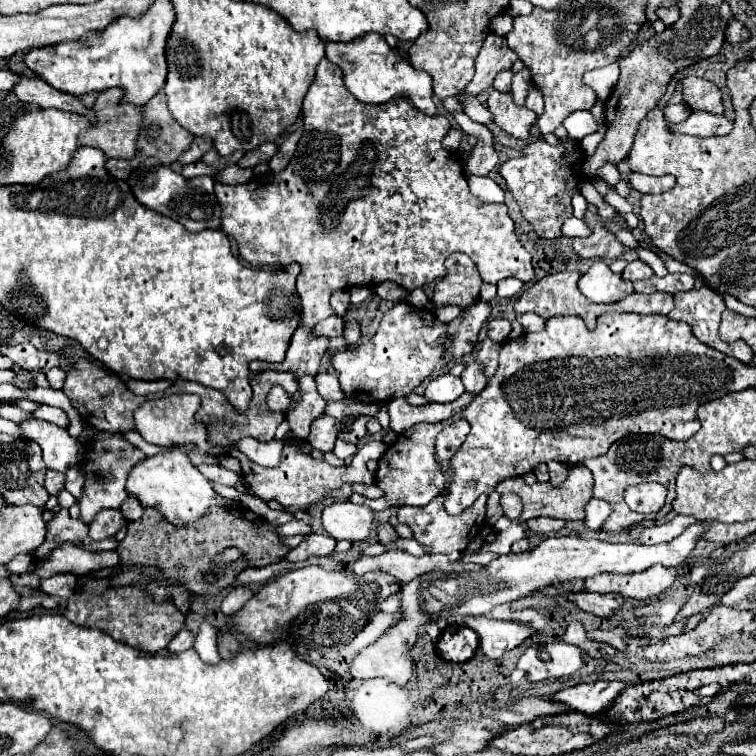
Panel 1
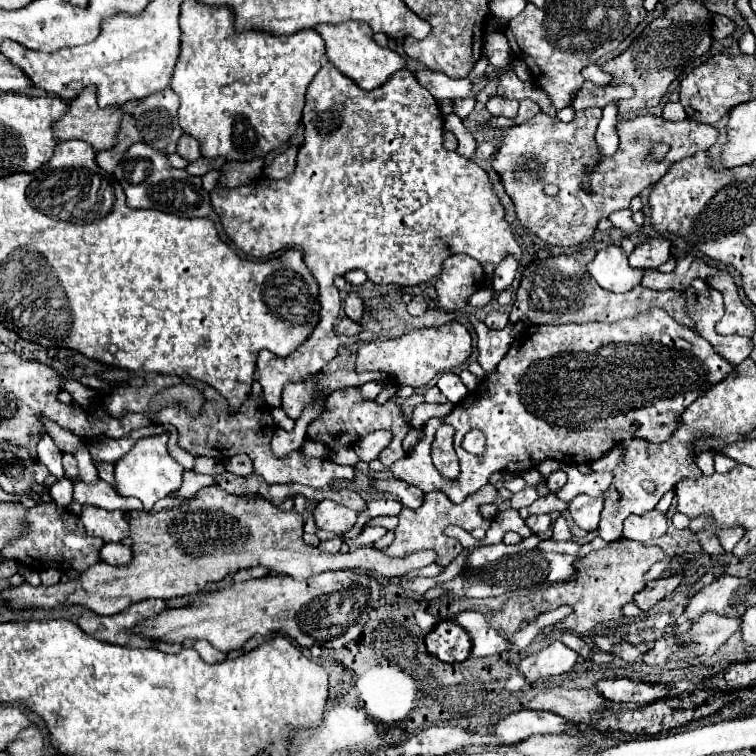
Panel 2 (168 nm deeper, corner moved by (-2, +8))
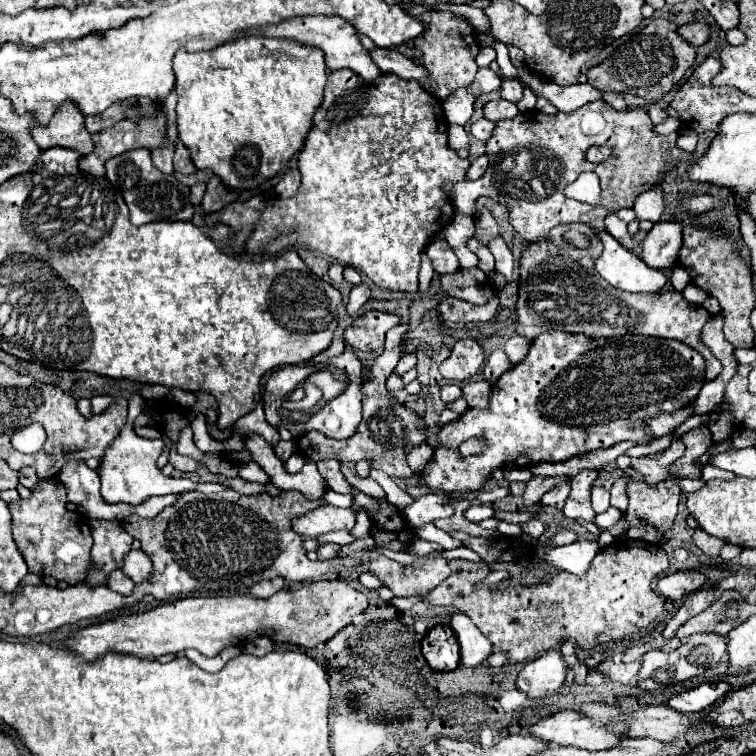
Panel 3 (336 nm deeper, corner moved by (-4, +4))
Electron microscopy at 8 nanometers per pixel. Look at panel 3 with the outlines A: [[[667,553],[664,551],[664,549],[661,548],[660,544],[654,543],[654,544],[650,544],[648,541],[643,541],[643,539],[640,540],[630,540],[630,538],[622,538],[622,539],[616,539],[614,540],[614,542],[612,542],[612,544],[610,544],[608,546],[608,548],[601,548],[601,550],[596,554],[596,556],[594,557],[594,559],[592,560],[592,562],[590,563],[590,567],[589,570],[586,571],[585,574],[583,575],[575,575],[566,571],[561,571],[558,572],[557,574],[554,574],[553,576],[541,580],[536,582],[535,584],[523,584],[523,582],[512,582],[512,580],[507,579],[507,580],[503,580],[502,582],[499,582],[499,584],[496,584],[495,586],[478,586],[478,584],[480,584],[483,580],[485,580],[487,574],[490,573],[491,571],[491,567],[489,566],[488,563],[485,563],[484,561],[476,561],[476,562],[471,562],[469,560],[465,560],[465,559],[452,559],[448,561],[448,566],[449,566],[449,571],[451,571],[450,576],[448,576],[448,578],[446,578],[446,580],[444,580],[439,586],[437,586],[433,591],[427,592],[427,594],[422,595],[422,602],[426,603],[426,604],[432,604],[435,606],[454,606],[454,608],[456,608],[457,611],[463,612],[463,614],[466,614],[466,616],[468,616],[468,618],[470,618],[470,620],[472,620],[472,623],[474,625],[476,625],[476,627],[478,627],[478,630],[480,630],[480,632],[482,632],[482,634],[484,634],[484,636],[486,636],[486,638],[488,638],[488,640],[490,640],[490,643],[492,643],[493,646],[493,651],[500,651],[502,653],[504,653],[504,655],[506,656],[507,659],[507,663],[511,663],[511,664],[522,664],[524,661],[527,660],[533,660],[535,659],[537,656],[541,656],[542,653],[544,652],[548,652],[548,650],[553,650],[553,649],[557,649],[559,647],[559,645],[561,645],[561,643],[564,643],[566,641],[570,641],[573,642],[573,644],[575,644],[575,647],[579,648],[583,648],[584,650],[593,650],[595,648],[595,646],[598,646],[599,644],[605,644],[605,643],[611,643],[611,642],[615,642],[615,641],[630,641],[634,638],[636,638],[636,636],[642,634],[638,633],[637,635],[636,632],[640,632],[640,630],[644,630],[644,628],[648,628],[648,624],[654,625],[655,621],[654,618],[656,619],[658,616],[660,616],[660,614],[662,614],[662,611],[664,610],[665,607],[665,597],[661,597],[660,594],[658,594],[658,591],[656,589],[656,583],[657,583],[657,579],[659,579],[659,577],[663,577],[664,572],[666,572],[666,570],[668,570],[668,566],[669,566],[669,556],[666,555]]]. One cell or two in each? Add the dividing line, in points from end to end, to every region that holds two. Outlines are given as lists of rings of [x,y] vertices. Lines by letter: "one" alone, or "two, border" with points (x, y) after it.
A: one

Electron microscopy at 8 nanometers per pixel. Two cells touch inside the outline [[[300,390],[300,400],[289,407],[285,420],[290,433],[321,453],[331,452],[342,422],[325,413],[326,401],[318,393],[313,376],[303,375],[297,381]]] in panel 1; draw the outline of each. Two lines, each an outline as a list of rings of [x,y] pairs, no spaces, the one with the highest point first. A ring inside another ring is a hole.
[[[303,375],[297,384],[301,394],[300,400],[289,407],[285,420],[288,422],[290,433],[306,441],[310,435],[312,423],[326,414],[326,401],[318,393],[313,376]]]
[[[326,414],[321,416],[312,423],[310,435],[308,435],[306,443],[309,443],[321,453],[331,452],[334,448],[334,442],[338,439],[341,425],[341,421]]]

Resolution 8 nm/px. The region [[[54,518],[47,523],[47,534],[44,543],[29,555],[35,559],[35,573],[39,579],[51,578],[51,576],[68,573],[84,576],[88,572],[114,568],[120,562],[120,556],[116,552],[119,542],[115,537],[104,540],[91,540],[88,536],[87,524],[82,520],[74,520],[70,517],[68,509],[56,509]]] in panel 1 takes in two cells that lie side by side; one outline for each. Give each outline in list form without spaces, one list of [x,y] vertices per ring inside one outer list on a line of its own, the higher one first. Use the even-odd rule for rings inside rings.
[[[56,509],[54,518],[47,523],[47,534],[44,543],[29,555],[40,562],[49,559],[53,550],[64,543],[76,544],[87,551],[116,550],[119,542],[115,537],[104,540],[91,540],[88,536],[87,524],[82,520],[70,517],[68,509]]]
[[[64,543],[53,550],[49,559],[36,562],[35,573],[39,579],[68,572],[84,576],[103,568],[114,568],[119,562],[120,556],[116,550],[94,552],[84,550],[76,544]]]

